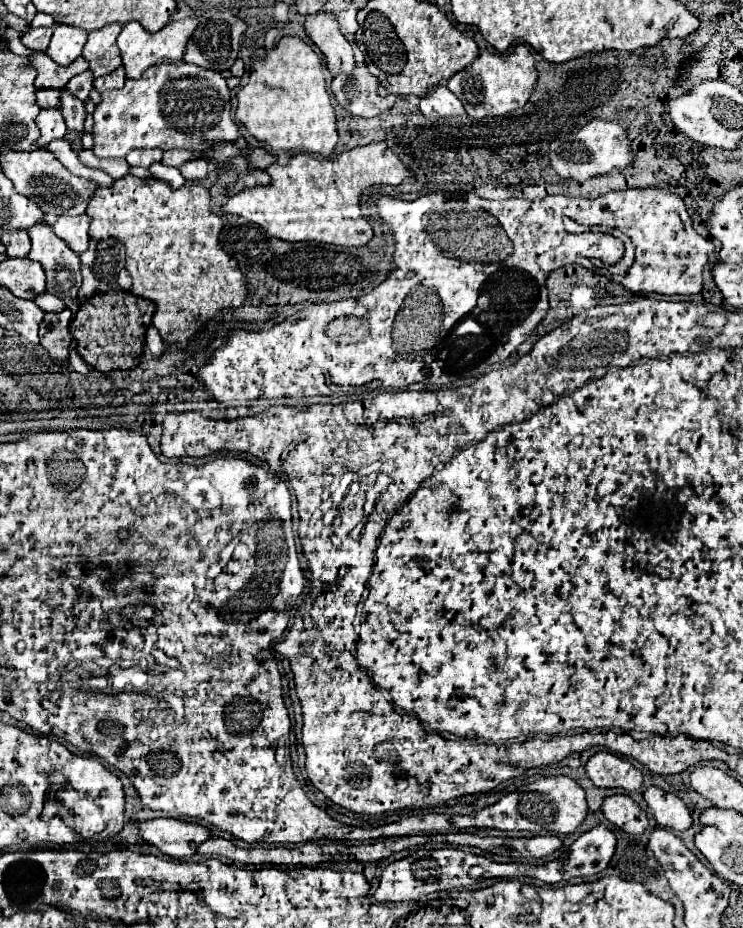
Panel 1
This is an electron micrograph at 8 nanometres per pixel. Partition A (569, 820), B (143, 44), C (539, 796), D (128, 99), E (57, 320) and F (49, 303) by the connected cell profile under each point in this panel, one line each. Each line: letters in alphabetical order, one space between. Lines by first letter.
A C
B
D
E
F

